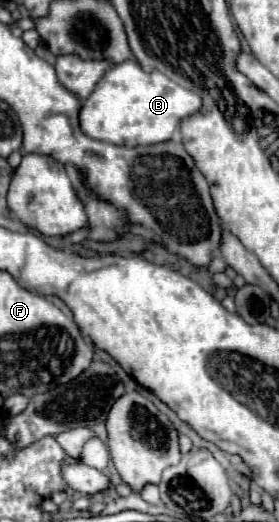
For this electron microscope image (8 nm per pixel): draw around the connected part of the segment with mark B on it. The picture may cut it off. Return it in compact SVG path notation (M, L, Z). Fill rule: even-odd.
M137 61L113 65L93 89L93 95L81 103L79 127L85 135L125 147L139 147L149 143L169 141L179 121L201 107L201 97L179 83L171 81L161 71L143 71Z

